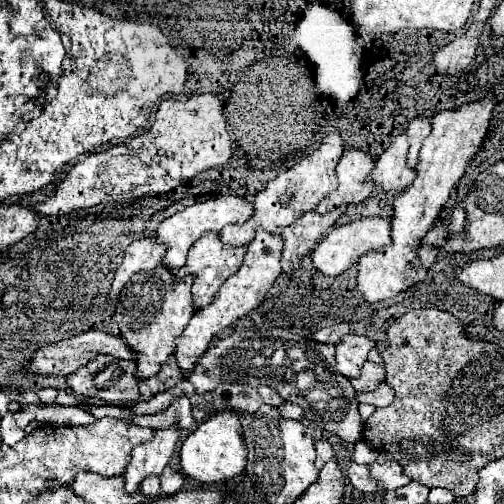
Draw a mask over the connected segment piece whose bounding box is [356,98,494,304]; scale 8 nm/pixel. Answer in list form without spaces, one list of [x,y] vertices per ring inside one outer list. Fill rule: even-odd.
[[[484,98],[472,104],[464,104],[458,110],[438,112],[432,120],[432,132],[422,144],[420,162],[416,166],[416,178],[394,200],[394,216],[392,216],[392,244],[380,252],[368,252],[358,260],[358,276],[356,276],[356,294],[362,296],[368,304],[376,304],[396,294],[408,290],[410,286],[424,280],[426,270],[420,264],[418,248],[430,226],[440,214],[440,208],[448,200],[452,188],[464,174],[464,166],[474,158],[480,150],[484,136],[488,134],[490,118],[492,118],[494,102],[492,98]]]

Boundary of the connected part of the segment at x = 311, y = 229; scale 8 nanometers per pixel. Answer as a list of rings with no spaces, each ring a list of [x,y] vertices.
[[[344,208],[326,212],[326,214],[306,212],[296,222],[282,228],[282,232],[280,232],[280,236],[284,240],[282,274],[292,274],[296,270],[296,266],[300,266],[300,260],[304,256],[310,256],[310,252],[328,234],[328,230],[336,224],[336,220],[342,212],[344,212]]]

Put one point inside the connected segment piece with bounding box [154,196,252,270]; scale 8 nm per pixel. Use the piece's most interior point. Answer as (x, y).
(177, 233)

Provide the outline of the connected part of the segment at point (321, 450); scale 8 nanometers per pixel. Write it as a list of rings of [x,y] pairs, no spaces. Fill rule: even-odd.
[[[316,440],[316,452],[318,452],[316,468],[320,470],[334,456],[334,446],[330,442],[326,442],[326,440]]]

